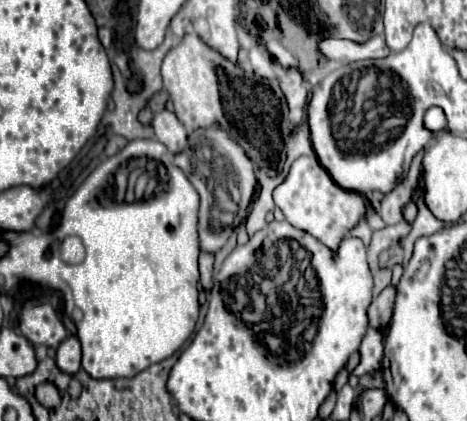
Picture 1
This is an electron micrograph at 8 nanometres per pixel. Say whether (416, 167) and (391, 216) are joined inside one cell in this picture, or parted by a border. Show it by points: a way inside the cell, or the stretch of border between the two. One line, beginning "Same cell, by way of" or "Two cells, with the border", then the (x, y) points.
Same cell, by way of (399, 190)

